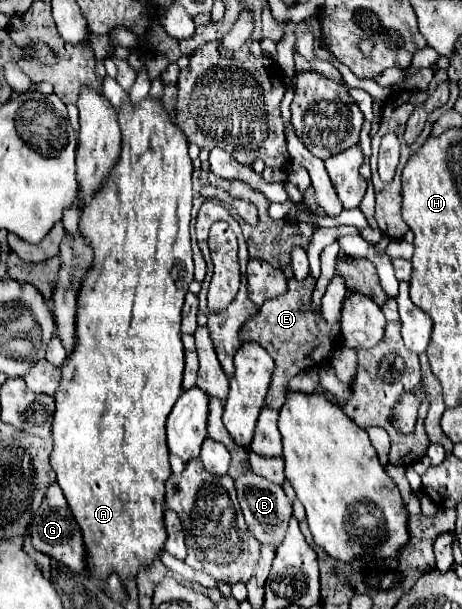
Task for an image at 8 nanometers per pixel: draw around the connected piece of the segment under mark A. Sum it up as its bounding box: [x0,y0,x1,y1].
[50,87,194,587]

